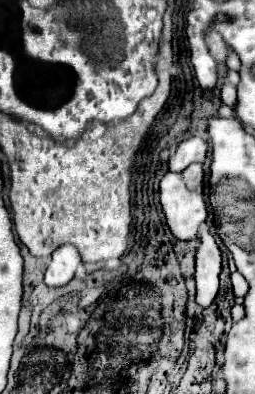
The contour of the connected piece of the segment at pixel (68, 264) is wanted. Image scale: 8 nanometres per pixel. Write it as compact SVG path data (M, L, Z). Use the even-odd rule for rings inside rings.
M59 246L53 254L51 254L51 262L45 270L45 284L47 286L65 286L73 276L77 266L81 264L79 252L75 250L75 246Z

